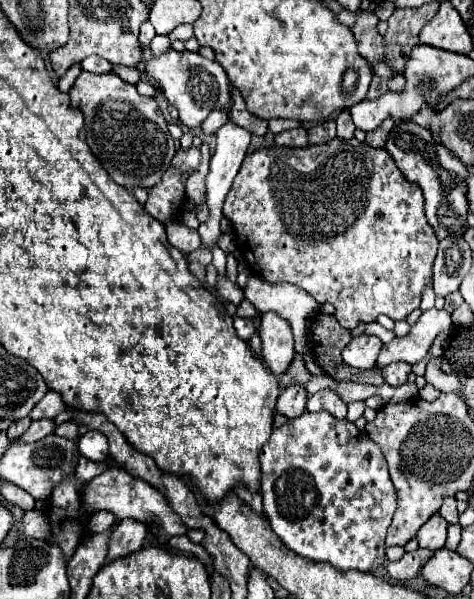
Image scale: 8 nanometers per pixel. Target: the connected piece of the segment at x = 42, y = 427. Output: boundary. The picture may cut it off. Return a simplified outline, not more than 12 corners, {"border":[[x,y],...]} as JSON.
{"border":[[36,420],[18,442],[30,444],[54,432],[52,420]]}

